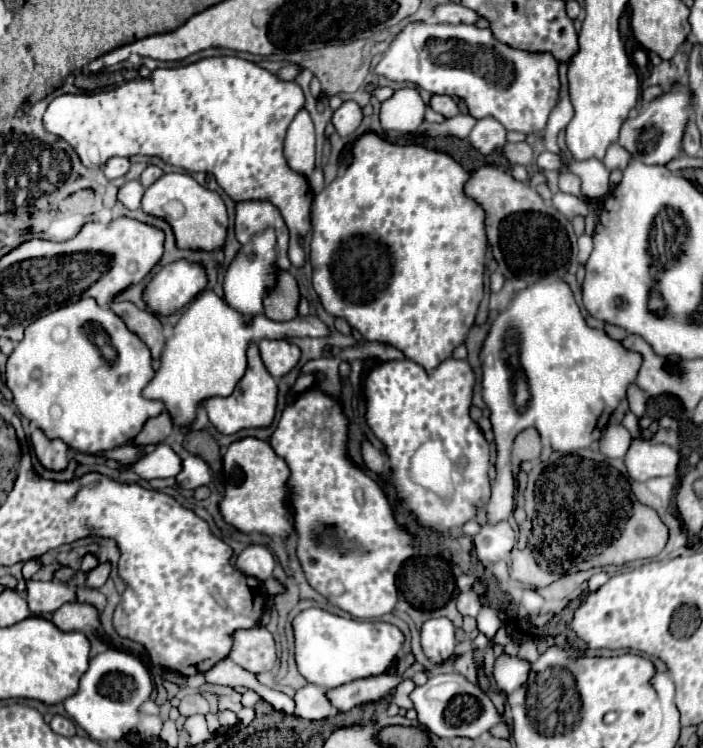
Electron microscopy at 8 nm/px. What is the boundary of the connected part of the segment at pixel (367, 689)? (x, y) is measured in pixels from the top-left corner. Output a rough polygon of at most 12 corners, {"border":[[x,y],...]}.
{"border":[[389,673],[327,691],[337,711],[379,701],[401,679]]}

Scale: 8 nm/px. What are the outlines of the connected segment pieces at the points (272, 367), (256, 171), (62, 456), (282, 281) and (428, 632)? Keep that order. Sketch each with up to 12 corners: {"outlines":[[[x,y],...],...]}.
{"outlines":[[[289,341],[259,343],[261,359],[275,379],[297,365],[299,347]],[[239,57],[55,97],[85,165],[149,155],[281,211],[313,191],[283,159],[303,91]],[[31,433],[39,463],[49,471],[67,469],[67,445]],[[281,271],[265,301],[273,321],[297,317],[301,293],[291,273]],[[447,617],[423,623],[421,647],[441,665],[453,657],[455,627]]]}

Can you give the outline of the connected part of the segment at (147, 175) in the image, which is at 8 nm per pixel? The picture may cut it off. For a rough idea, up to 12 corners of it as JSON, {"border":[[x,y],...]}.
{"border":[[157,165],[149,167],[141,173],[143,187],[155,183],[163,171]]}

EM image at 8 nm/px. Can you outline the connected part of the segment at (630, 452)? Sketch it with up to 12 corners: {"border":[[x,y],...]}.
{"border":[[631,439],[623,463],[633,481],[675,475],[679,453]]}

